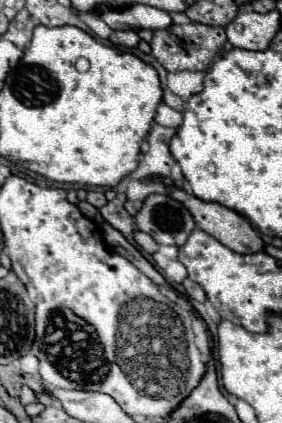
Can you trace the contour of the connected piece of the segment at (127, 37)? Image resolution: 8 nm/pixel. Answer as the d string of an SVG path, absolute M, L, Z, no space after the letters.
M118 30L118 32L112 32L110 42L112 42L112 44L116 44L116 46L134 48L134 46L138 46L140 38L138 38L138 34L136 34L136 32L132 32L132 30L128 30L128 32L120 32L120 30Z

